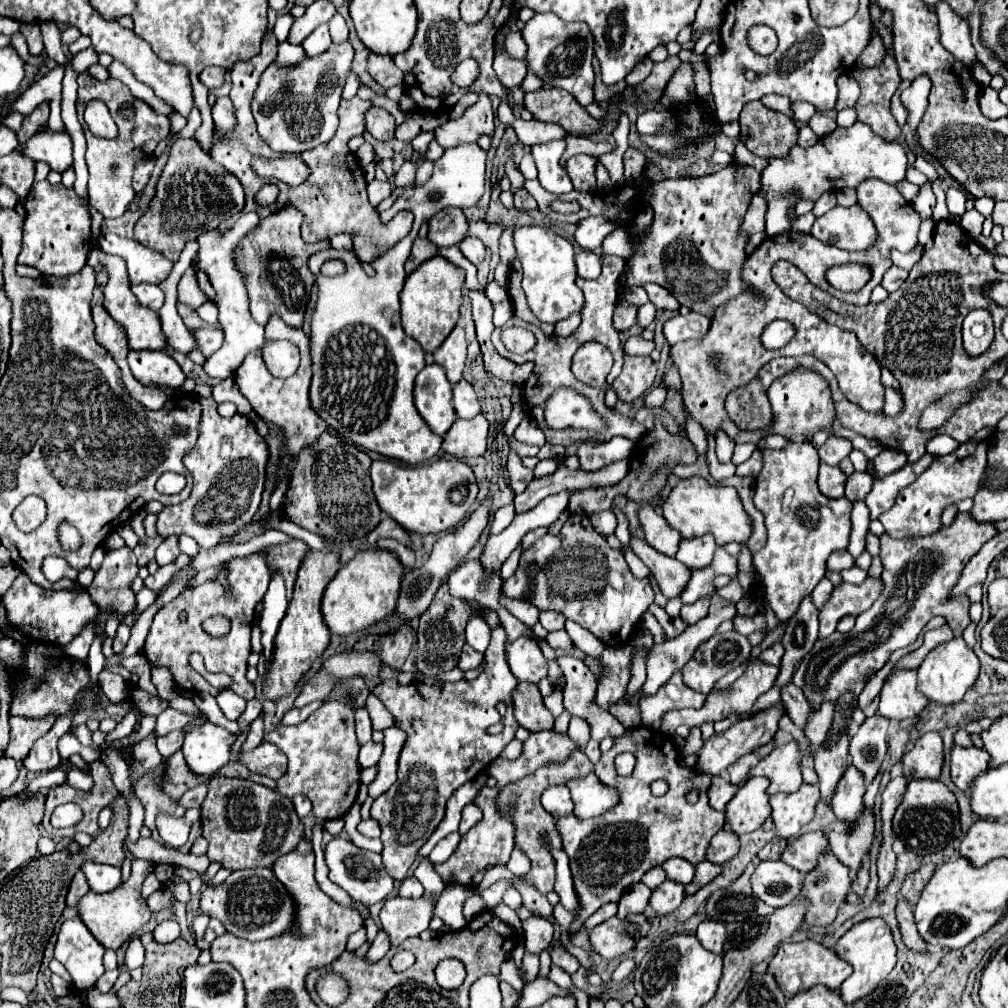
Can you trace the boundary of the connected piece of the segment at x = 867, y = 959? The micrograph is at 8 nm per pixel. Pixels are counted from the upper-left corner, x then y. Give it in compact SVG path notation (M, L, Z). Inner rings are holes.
M868 918L860 924L854 924L836 944L834 950L852 966L852 974L844 980L840 986L842 1000L850 1006L854 1000L862 998L864 994L870 994L880 980L884 980L890 970L896 966L896 944L890 934L890 928L880 918Z

